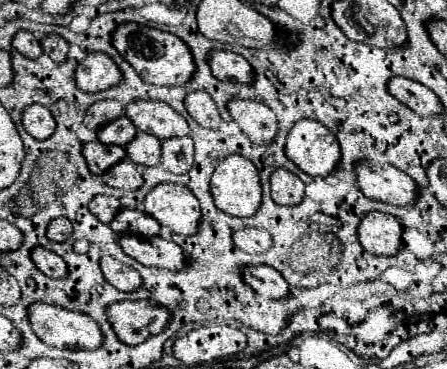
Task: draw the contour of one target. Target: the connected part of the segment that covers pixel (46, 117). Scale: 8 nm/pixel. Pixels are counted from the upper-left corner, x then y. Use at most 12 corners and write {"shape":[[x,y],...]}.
{"shape":[[43,104],[23,110],[23,128],[37,140],[55,130],[51,110]]}

